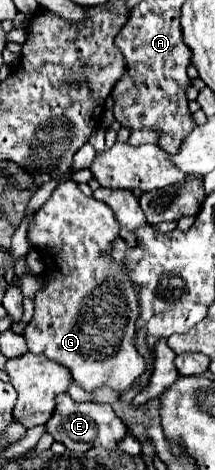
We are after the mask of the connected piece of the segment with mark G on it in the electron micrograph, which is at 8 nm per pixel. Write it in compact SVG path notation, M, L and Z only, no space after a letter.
M75 181L59 183L43 207L33 215L29 225L29 239L45 263L45 283L35 295L35 313L27 323L23 337L31 353L45 355L51 361L67 367L73 379L91 393L103 385L123 393L145 371L145 361L133 345L135 323L139 319L139 287L131 281L127 265L111 259L113 243L119 233L121 225L111 207L95 197L83 195Z

